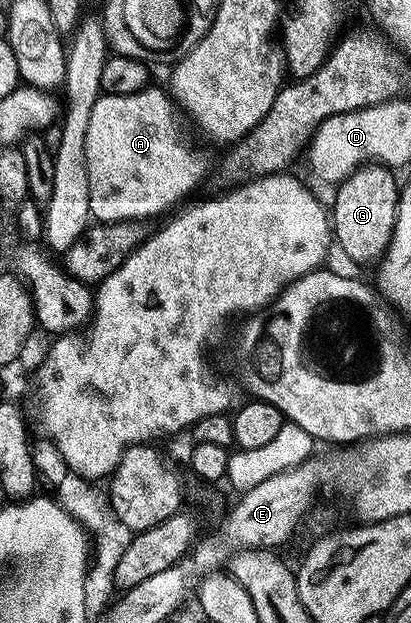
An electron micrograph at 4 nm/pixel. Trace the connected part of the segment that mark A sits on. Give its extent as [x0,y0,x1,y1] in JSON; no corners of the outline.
[86,85,205,224]

